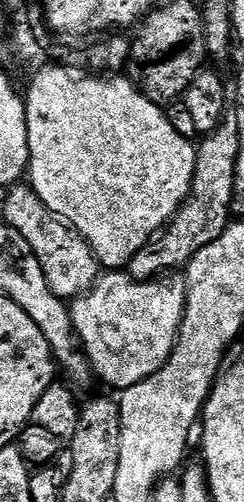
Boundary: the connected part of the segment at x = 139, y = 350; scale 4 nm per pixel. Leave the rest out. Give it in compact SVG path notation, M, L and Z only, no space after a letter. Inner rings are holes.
M115 269L100 274L94 287L70 304L71 324L82 354L87 354L92 369L111 387L126 389L145 381L171 356L187 297L182 282L159 282L163 281L133 279Z

